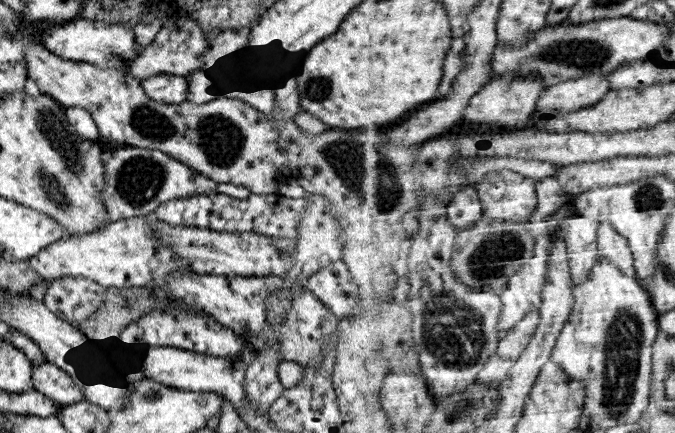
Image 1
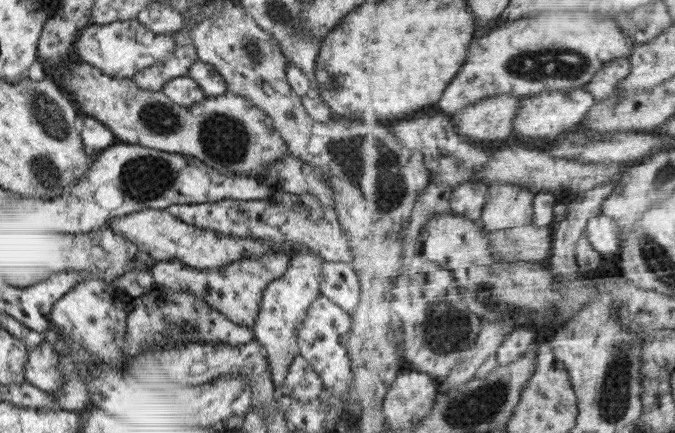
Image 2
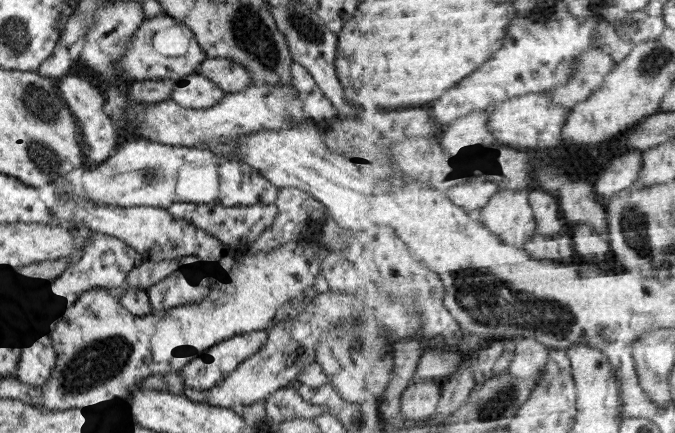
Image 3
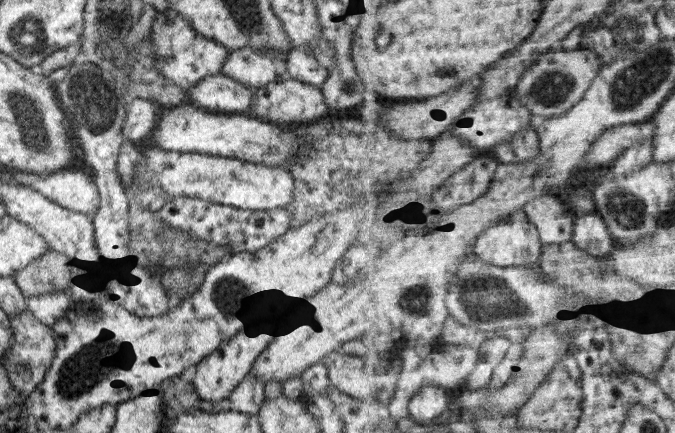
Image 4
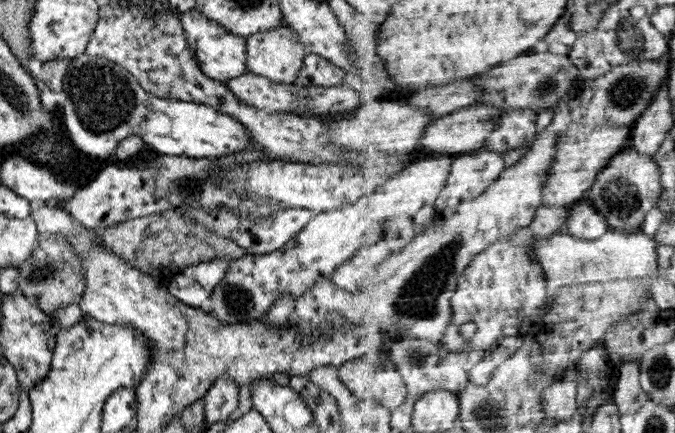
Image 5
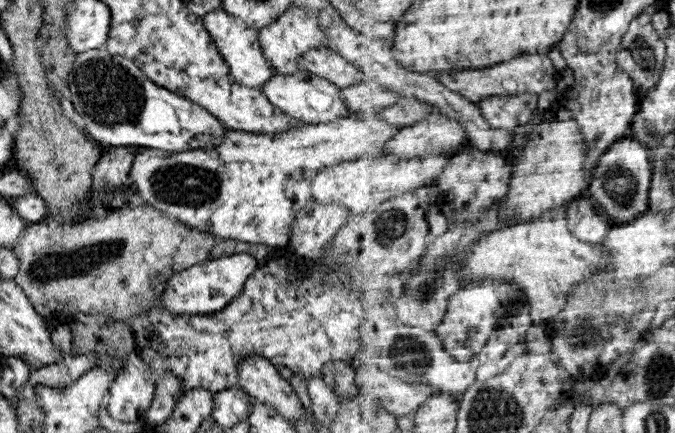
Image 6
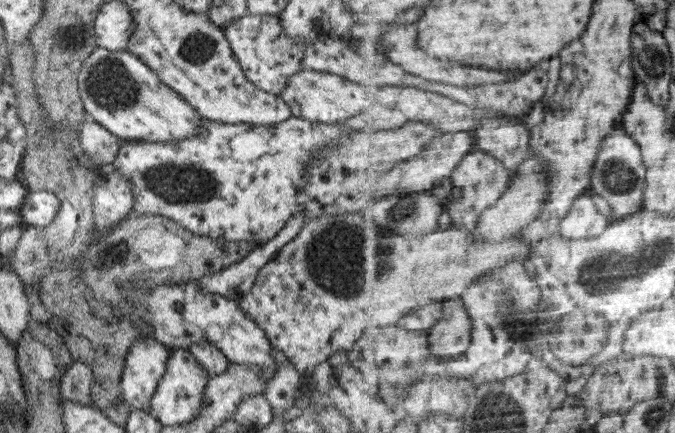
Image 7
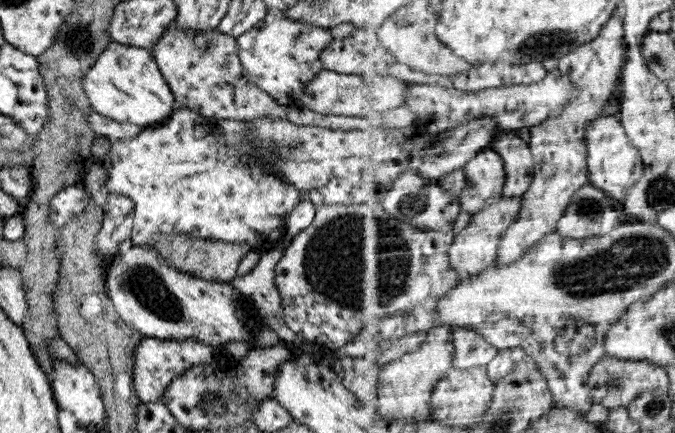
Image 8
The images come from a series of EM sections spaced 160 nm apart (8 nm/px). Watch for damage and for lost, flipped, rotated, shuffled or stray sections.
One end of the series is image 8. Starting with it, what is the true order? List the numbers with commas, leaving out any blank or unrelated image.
8, 7, 6, 5, 4, 3, 2, 1

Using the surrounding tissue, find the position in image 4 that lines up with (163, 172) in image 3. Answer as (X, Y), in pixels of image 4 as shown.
(163, 172)

